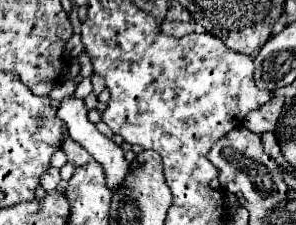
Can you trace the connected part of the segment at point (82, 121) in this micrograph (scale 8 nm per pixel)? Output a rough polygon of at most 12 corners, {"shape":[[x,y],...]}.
{"shape":[[65,98],[57,116],[69,136],[105,168],[109,190],[129,162],[89,122],[83,100]]}

